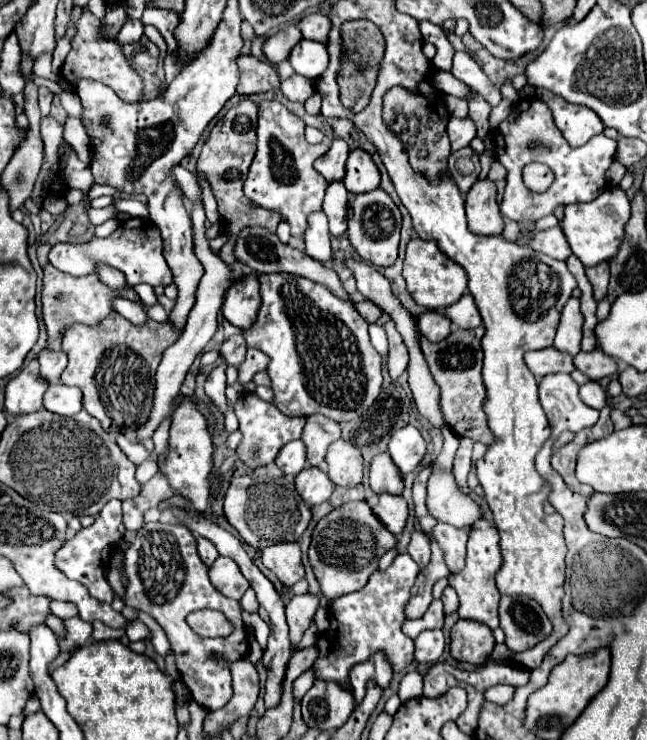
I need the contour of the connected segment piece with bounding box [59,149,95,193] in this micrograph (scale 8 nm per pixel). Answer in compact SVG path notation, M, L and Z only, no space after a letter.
M73 149L67 151L67 155L63 157L61 161L61 169L59 169L61 177L65 179L65 183L69 187L75 187L75 189L81 189L85 193L89 193L89 189L93 187L93 175L91 175L91 169L77 159L77 155L73 153Z

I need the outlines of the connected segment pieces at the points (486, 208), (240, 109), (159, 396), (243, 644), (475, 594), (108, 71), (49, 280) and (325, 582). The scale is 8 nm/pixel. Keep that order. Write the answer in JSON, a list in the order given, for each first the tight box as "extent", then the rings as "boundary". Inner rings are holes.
[{"extent":[465,179,503,235],"boundary":[[[489,179],[477,181],[465,197],[469,229],[477,235],[501,235],[503,217],[497,205],[497,189]]]},{"extent":[197,99,281,241],"boundary":[[[251,99],[239,101],[235,107],[231,107],[223,119],[215,123],[215,127],[209,133],[209,139],[203,145],[203,151],[197,161],[197,171],[205,171],[213,189],[213,195],[217,199],[217,209],[221,215],[223,225],[227,227],[231,241],[237,239],[239,231],[245,227],[263,227],[271,233],[275,233],[277,225],[281,223],[281,215],[277,211],[267,211],[251,199],[243,195],[243,181],[247,177],[249,165],[255,157],[255,127],[257,127],[257,105]]]},{"extent":[135,165,235,441],"boundary":[[[175,165],[173,177],[175,177],[175,181],[181,185],[181,191],[183,191],[183,195],[187,197],[187,201],[193,203],[193,207],[191,207],[191,219],[193,219],[195,255],[197,255],[199,261],[203,263],[205,275],[203,275],[203,279],[201,279],[201,283],[199,283],[197,301],[195,301],[195,305],[193,305],[193,309],[191,309],[191,313],[189,313],[189,317],[187,317],[187,325],[185,325],[183,333],[181,333],[179,339],[177,339],[171,347],[167,347],[165,353],[163,353],[163,361],[161,361],[161,365],[159,365],[159,369],[157,369],[157,375],[155,375],[155,377],[157,377],[157,387],[155,387],[155,397],[153,397],[153,409],[151,409],[151,413],[149,413],[147,423],[141,425],[141,427],[135,431],[135,435],[137,435],[139,441],[151,439],[153,433],[155,433],[155,429],[161,425],[161,421],[165,421],[167,417],[171,417],[171,415],[175,413],[175,399],[181,395],[181,391],[179,391],[179,389],[181,389],[181,383],[183,383],[183,379],[185,379],[189,367],[193,365],[197,353],[203,351],[203,347],[205,347],[205,345],[211,341],[211,337],[215,335],[215,331],[217,331],[217,313],[219,313],[219,309],[221,309],[221,305],[223,305],[223,301],[225,301],[227,289],[229,289],[229,287],[233,285],[233,281],[235,281],[233,271],[229,269],[229,265],[223,263],[223,259],[221,259],[217,253],[213,253],[213,251],[209,249],[209,241],[207,241],[207,237],[205,237],[205,213],[203,213],[203,205],[201,205],[201,187],[199,187],[199,181],[197,181],[195,173],[187,171],[183,165]]]},{"extent":[125,523,247,711],"boundary":[[[145,523],[143,529],[137,531],[135,541],[125,553],[125,573],[129,585],[125,589],[127,597],[125,603],[137,611],[149,613],[167,633],[171,649],[177,657],[177,669],[189,687],[193,699],[205,707],[207,711],[221,709],[229,703],[233,689],[231,689],[231,673],[227,663],[237,661],[247,655],[247,631],[241,623],[239,603],[223,597],[209,581],[207,567],[197,555],[195,539],[185,525],[165,525],[165,523]],[[195,609],[219,609],[223,611],[231,623],[235,623],[233,635],[225,639],[205,639],[193,633],[187,627],[185,617]],[[211,653],[221,653],[223,661],[209,659]]]},{"extent":[449,519,501,629],"boundary":[[[481,519],[479,523],[473,525],[471,537],[467,541],[467,557],[465,557],[465,567],[457,575],[449,575],[449,585],[457,591],[459,595],[459,617],[461,619],[471,619],[487,625],[489,629],[499,627],[499,617],[497,617],[497,607],[499,607],[499,591],[495,587],[495,573],[501,563],[501,551],[499,551],[499,533],[493,527],[493,523]]]},{"extent":[61,9,143,103],"boundary":[[[85,9],[79,21],[75,23],[75,37],[71,39],[71,51],[61,67],[61,77],[67,79],[71,85],[77,85],[79,79],[93,79],[111,87],[127,103],[139,101],[143,93],[143,81],[139,71],[129,63],[129,59],[123,55],[115,39],[99,39],[97,33],[99,33],[99,19],[89,9]]]},{"extent":[43,265,139,339],"boundary":[[[47,265],[43,271],[45,271],[45,277],[43,277],[43,319],[45,319],[45,325],[49,331],[49,339],[55,339],[57,335],[61,335],[65,331],[65,327],[69,327],[71,319],[81,319],[81,323],[87,323],[87,325],[99,323],[99,319],[109,315],[113,297],[127,297],[131,301],[139,301],[133,287],[127,287],[123,291],[113,291],[105,283],[101,283],[97,275],[71,277],[71,275],[63,275],[61,271],[57,271],[51,265]]]},{"extent":[309,501,397,599],"boundary":[[[365,501],[345,503],[325,515],[313,529],[309,563],[321,585],[321,593],[329,599],[353,593],[365,587],[369,575],[377,569],[383,553],[397,545],[397,537],[387,531],[387,527],[373,515]]]}]

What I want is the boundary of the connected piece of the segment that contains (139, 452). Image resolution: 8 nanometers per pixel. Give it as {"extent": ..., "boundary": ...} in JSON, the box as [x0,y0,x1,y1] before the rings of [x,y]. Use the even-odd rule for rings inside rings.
{"extent":[117,433,161,465],"boundary":[[[123,433],[117,435],[117,445],[121,447],[121,451],[123,451],[135,465],[141,465],[145,459],[155,459],[155,461],[161,459],[161,457],[155,457],[155,451],[147,451],[143,445],[131,443]]]}

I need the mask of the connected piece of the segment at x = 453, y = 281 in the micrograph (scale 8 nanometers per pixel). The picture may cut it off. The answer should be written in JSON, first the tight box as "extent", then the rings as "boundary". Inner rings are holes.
{"extent":[403,239,467,309],"boundary":[[[411,239],[407,243],[407,255],[405,255],[405,267],[403,267],[403,279],[407,283],[409,295],[415,299],[417,305],[423,305],[427,309],[443,309],[451,303],[459,301],[459,297],[467,289],[467,275],[463,275],[463,267],[457,263],[451,263],[443,251],[439,251],[435,241],[423,241],[423,239]]]}

